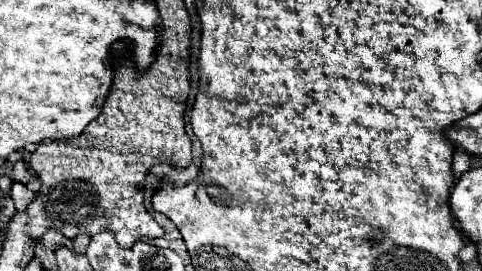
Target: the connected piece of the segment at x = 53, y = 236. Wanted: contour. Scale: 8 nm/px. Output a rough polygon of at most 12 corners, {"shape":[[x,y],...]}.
{"shape":[[47,229],[43,243],[49,249],[69,243],[63,233],[57,229]]}

